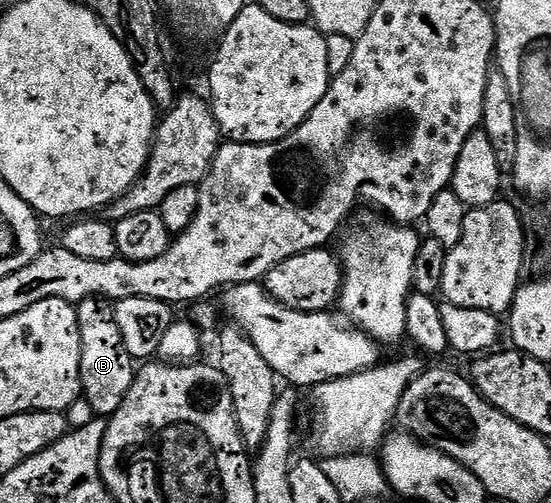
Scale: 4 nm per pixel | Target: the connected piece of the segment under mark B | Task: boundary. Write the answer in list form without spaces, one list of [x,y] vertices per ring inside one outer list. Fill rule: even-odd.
[[[90,297],[78,302],[77,319],[81,335],[81,397],[92,409],[92,414],[109,419],[121,407],[129,387],[135,381],[136,362],[125,351],[125,339],[121,339],[121,327],[117,327],[117,315],[112,302],[102,297]]]

